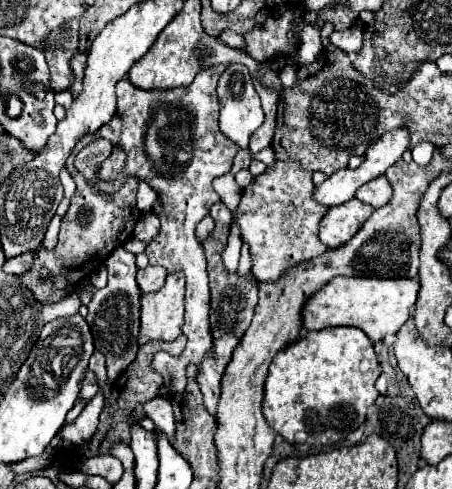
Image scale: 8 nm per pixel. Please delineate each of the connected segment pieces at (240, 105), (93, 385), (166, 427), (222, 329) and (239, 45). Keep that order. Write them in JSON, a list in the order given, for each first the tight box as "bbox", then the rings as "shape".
[{"bbox":[218,64,264,148],"shape":[[[230,64],[228,70],[220,76],[218,82],[218,102],[220,102],[220,132],[232,140],[238,148],[248,148],[248,140],[250,136],[258,130],[258,126],[262,126],[264,122],[264,112],[260,106],[260,96],[256,94],[254,86],[252,86],[252,78],[246,66],[242,64]]]},{"bbox":[78,370,100,404],"shape":[[[86,370],[86,376],[84,376],[84,382],[82,382],[82,388],[80,388],[80,394],[78,394],[78,400],[82,400],[84,404],[92,400],[92,396],[100,390],[98,382],[96,382],[96,376],[92,370]]]},{"bbox":[142,398,174,438],"shape":[[[152,398],[148,404],[142,404],[142,410],[146,416],[152,418],[152,422],[166,432],[166,436],[174,438],[174,412],[168,398]]]},{"bbox":[198,202,258,414],"shape":[[[216,202],[210,208],[210,216],[216,222],[216,228],[212,234],[202,242],[206,258],[208,258],[208,278],[210,278],[210,332],[212,332],[212,350],[204,356],[204,362],[198,368],[198,384],[204,396],[204,406],[210,414],[216,412],[216,402],[220,398],[220,380],[224,374],[226,364],[230,362],[232,350],[238,346],[240,338],[244,336],[246,328],[250,326],[250,320],[254,316],[254,308],[258,304],[258,280],[248,272],[246,276],[240,276],[238,272],[226,270],[222,262],[222,250],[226,248],[226,238],[232,222],[232,214],[222,202]]]},{"bbox":[220,32,246,50],"shape":[[[224,32],[224,34],[220,34],[220,40],[226,44],[226,46],[230,46],[230,48],[236,48],[236,50],[244,50],[246,48],[246,40],[244,40],[244,36],[238,36],[238,34],[232,34],[232,32]]]}]

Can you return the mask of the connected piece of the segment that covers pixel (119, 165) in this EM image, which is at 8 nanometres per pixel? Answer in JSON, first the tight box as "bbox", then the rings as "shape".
{"bbox":[98,148,126,180],"shape":[[[114,148],[112,156],[110,156],[108,160],[104,160],[104,164],[100,166],[98,176],[100,176],[102,180],[114,180],[116,174],[120,174],[122,168],[124,168],[124,158],[126,158],[126,156],[122,154],[122,150],[120,150],[120,148]]]}

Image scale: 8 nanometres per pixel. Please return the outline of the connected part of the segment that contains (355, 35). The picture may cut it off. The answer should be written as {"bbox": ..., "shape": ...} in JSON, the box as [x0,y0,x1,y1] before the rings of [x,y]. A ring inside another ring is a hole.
{"bbox":[330,26,362,52],"shape":[[[350,26],[346,30],[334,30],[330,42],[344,52],[358,52],[362,46],[362,26]]]}

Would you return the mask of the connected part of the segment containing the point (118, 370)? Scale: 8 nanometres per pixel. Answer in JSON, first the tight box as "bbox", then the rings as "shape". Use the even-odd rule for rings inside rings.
{"bbox":[86,246,140,382],"shape":[[[118,246],[108,258],[106,258],[106,270],[108,270],[108,286],[102,290],[96,290],[92,302],[88,304],[88,316],[86,322],[94,336],[94,346],[106,356],[106,368],[108,378],[114,382],[136,358],[138,352],[138,328],[140,328],[140,290],[136,284],[136,256],[126,252],[122,246]]]}

